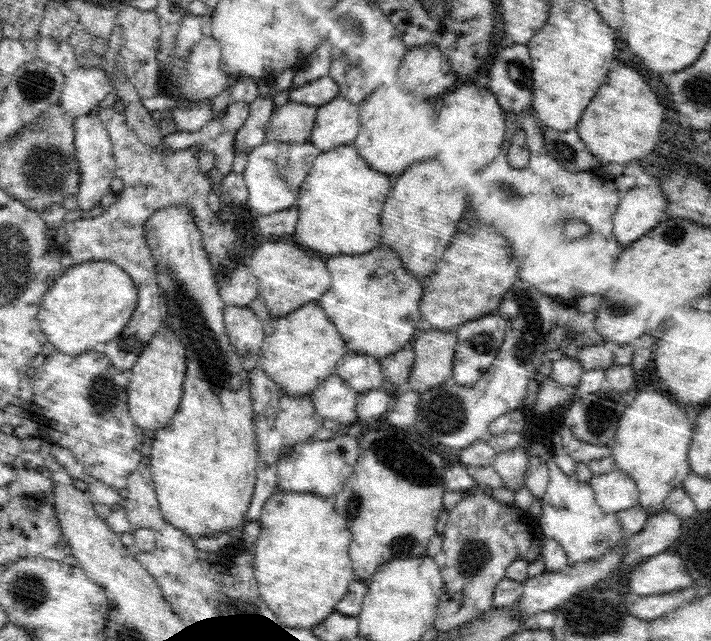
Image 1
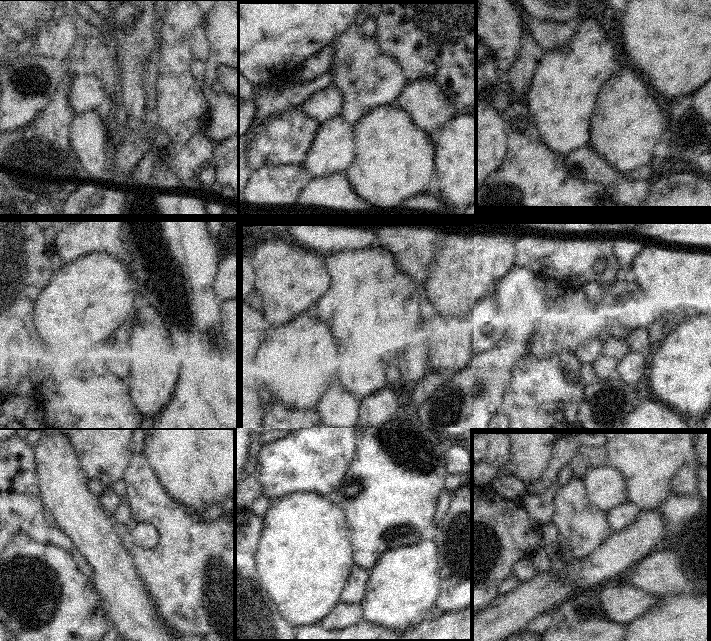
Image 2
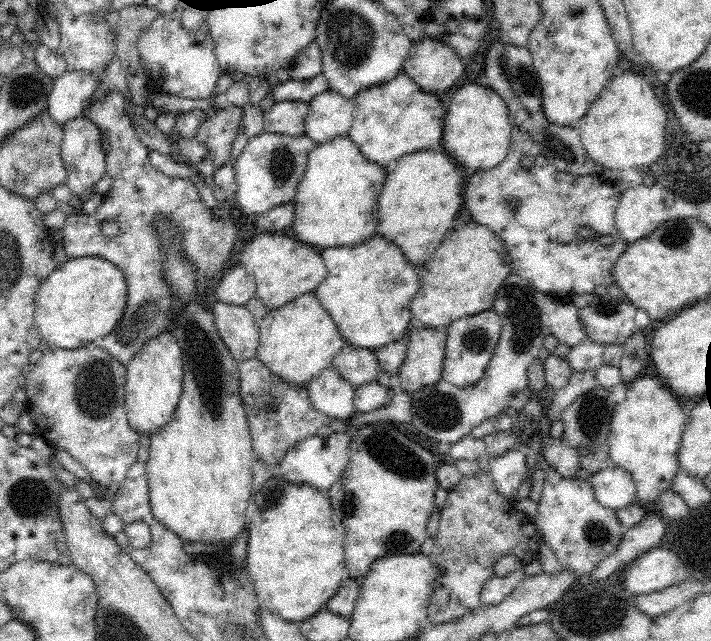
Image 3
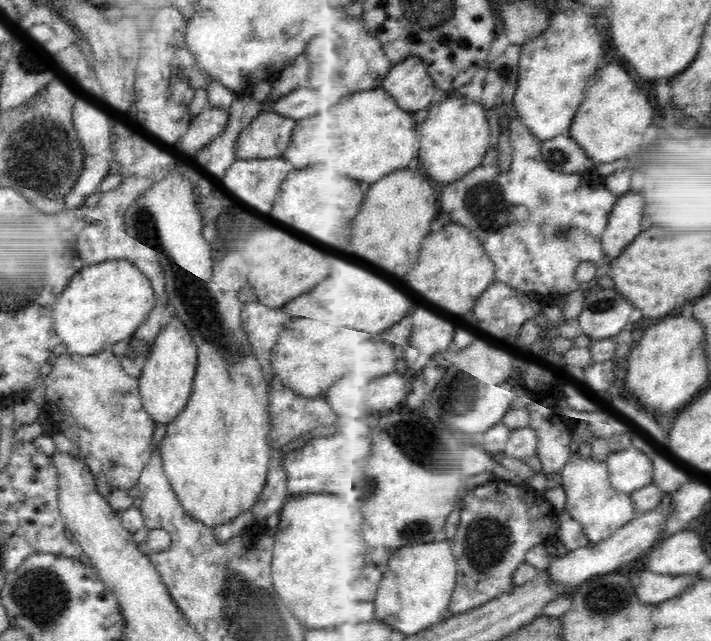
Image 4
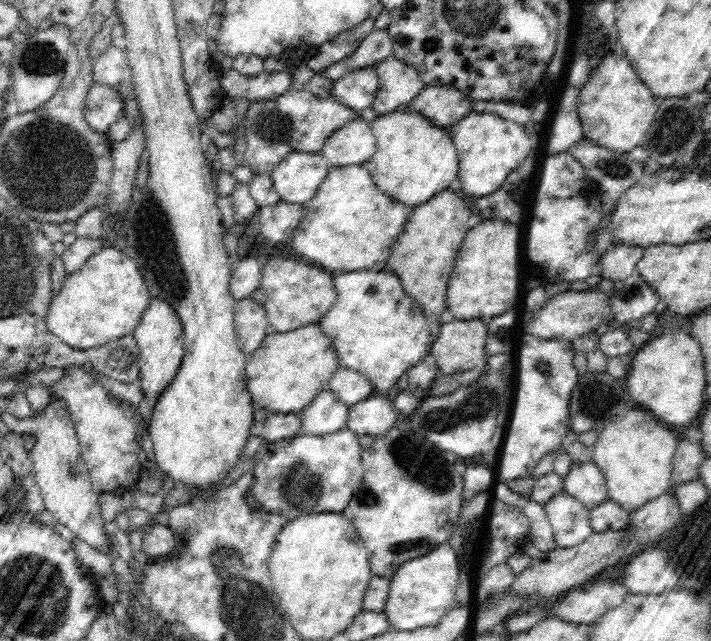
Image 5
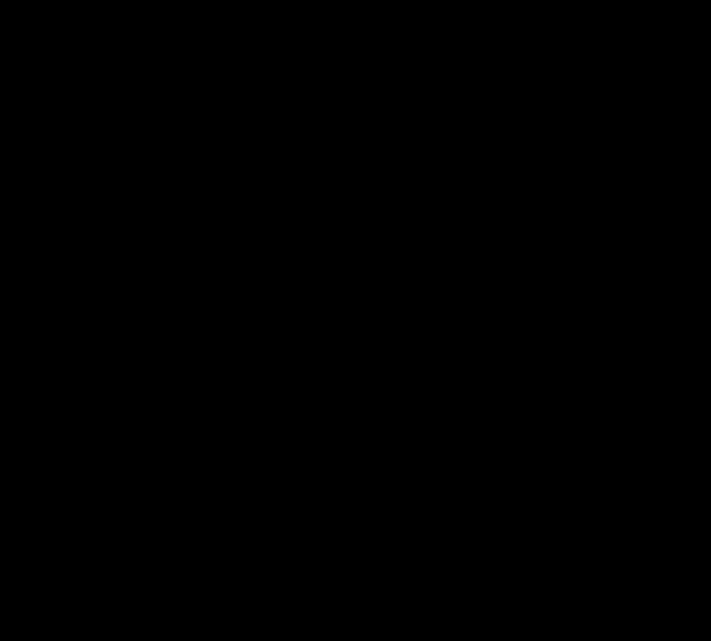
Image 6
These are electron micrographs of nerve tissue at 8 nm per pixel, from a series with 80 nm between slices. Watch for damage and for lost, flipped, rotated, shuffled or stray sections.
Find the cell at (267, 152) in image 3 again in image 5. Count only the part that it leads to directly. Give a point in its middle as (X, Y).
(297, 177)

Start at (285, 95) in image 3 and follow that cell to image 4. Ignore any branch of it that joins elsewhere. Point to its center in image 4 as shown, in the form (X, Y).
(303, 102)

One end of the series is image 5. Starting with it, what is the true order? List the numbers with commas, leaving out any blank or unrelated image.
5, 2, 4, 1, 3

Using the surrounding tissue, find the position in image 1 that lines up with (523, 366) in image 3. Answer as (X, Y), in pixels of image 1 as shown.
(528, 370)

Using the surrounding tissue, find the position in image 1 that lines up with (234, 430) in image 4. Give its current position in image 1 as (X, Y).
(221, 434)

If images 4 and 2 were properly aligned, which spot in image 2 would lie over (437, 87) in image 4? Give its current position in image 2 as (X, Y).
(452, 98)

